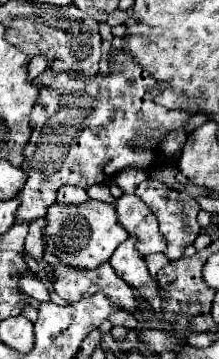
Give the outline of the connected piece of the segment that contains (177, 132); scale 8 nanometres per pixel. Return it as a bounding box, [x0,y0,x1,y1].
[16,50,194,222]

